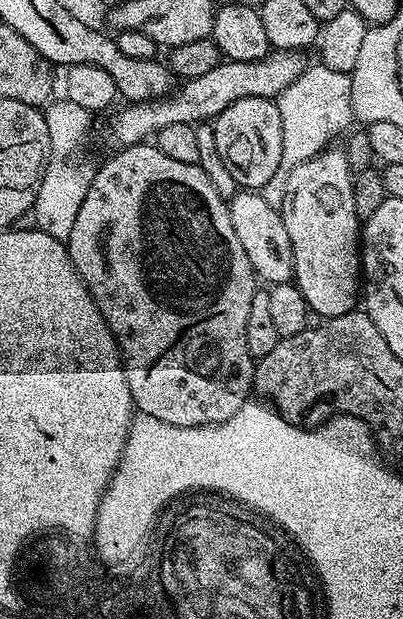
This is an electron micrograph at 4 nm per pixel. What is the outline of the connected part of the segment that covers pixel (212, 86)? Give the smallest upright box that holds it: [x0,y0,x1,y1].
[110,49,309,147]

